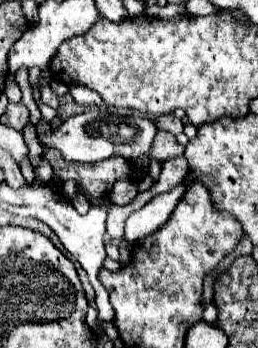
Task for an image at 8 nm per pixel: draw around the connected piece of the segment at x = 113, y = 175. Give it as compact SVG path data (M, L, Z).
M56 150L44 152L54 168L54 174L62 180L62 194L74 196L76 186L82 186L92 196L108 196L118 178L126 176L126 160L116 156L96 164L68 164Z

